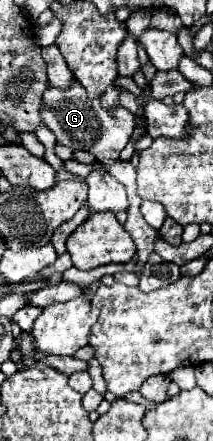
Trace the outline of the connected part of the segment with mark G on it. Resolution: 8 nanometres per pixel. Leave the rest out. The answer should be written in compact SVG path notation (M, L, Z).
M75 82L69 90L49 88L43 94L43 110L41 118L45 126L57 136L57 142L63 146L73 146L77 150L85 150L97 156L99 162L115 162L119 160L121 150L129 142L133 128L135 128L135 116L121 108L115 108L115 112L109 112L101 108L99 100L89 100L85 88Z

